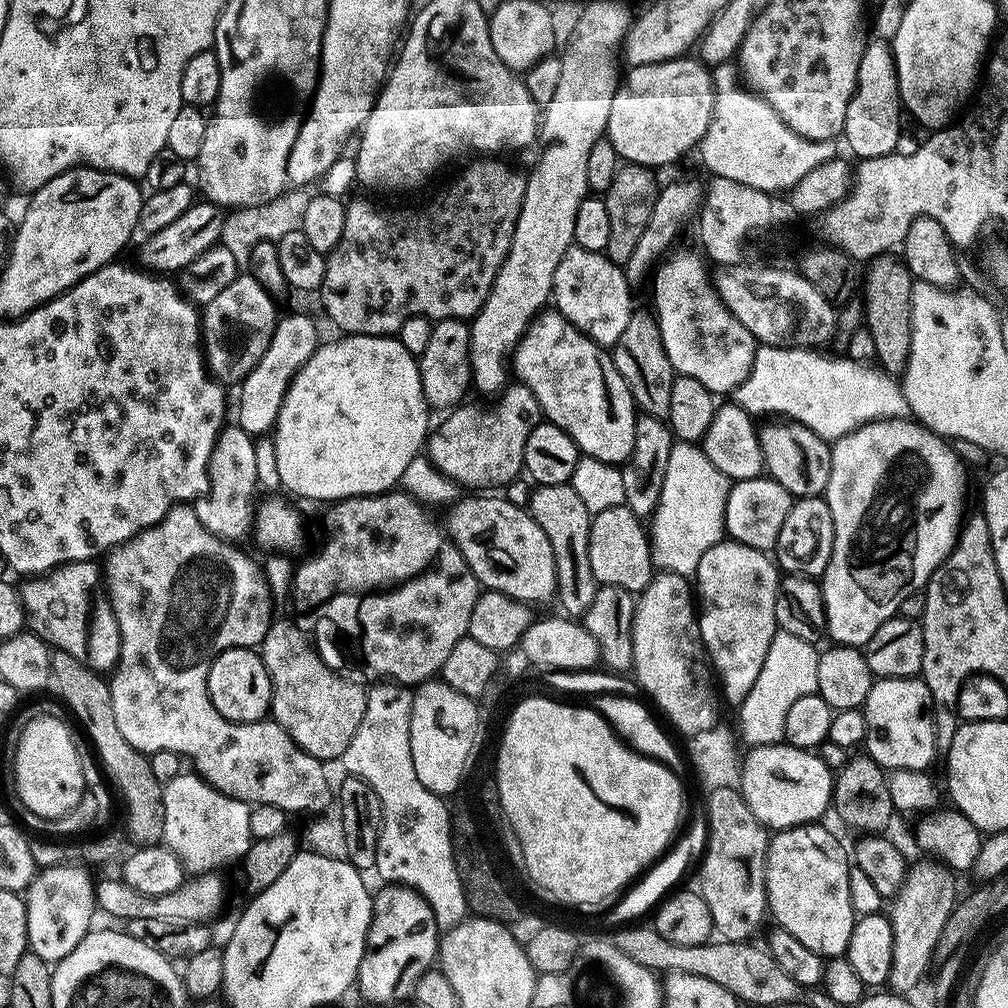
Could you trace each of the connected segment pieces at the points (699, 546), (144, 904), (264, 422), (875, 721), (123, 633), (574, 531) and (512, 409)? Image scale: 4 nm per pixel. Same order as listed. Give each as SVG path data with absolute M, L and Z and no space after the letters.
M676 440L670 450L662 494L650 517L653 565L685 578L695 577L702 554L725 539L729 507L728 476L706 458L703 447L687 440Z
M215 871L193 875L185 879L178 890L154 897L130 890L120 878L99 881L96 884L96 907L116 920L165 920L163 923L168 926L208 922L211 916L219 914L224 904L224 884L216 875Z
M288 316L277 319L276 329L268 343L266 354L262 354L262 358L254 366L254 370L250 370L250 374L244 377L238 385L240 391L240 409L237 410L234 416L235 423L240 425L242 430L246 430L249 436L253 438L261 437L263 434L268 434L275 429L276 419L278 418L278 410L284 401L286 390L291 386L292 379L296 377L296 371L302 367L312 353L318 347L318 339L316 340L316 328L312 325L312 320L308 316Z
M877 679L872 685L863 709L866 718L866 752L885 770L905 768L918 771L927 769L928 763L938 756L936 750L936 722L932 711L932 695L923 679Z
M180 502L169 509L156 524L141 529L129 540L117 544L103 557L105 560L104 568L102 564L102 588L104 584L105 590L108 591L106 600L112 607L112 614L117 622L117 632L120 635L120 655L116 658L108 680L110 702L114 706L114 722L118 722L118 730L121 732L122 738L126 738L126 742L130 742L130 746L134 746L145 754L162 750L170 750L174 754L178 754L187 763L189 760L196 767L193 768L195 775L222 794L234 800L241 800L242 803L249 806L269 804L270 806L278 806L283 812L295 814L295 812L310 807L311 804L318 803L327 794L328 780L324 777L325 765L321 761L315 760L310 754L306 754L306 750L298 747L290 738L290 734L286 734L286 730L282 730L282 726L271 718L256 720L252 724L236 724L233 720L226 719L222 714L218 714L218 710L213 706L208 693L210 666L216 660L217 654L231 648L255 649L263 642L266 630L274 619L274 613L272 613L274 599L268 586L265 569L259 563L256 565L246 553L239 552L236 547L235 543L226 541L223 537L215 536L213 532L206 530L206 526L202 526L202 522L196 516L195 507Z
M571 483L541 484L531 489L531 496L526 508L550 542L550 550L556 567L555 595L560 596L560 604L565 608L563 611L572 618L583 617L584 611L594 600L598 587L594 578L594 570L590 570L588 550L590 513L586 502L582 502L582 498L578 498Z
M520 384L514 386L512 389L509 387L499 397L501 400L489 408L465 403L451 409L445 415L448 417L437 428L435 425L429 435L426 441L428 460L436 471L461 489L500 490L521 475L526 438L530 438L537 424L541 423L542 413L527 388Z

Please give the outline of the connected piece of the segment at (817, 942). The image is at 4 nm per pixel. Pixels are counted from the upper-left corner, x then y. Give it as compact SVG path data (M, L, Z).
M813 822L810 824L798 824L794 828L786 828L777 831L775 835L768 841L768 857L766 858L766 890L768 891L768 912L776 919L775 923L779 927L785 928L790 934L794 934L794 938L798 938L798 942L802 942L802 946L806 946L806 950L814 950L814 954L818 954L821 958L840 958L847 953L850 942L850 934L852 927L856 925L858 919L856 912L852 908L850 902L850 882L848 881L848 869L850 867L850 856L844 853L844 848L840 845L840 840L828 828L823 828L823 823Z

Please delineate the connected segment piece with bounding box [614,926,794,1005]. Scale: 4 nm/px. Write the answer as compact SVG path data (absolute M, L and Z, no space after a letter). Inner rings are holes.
M640 926L621 927L617 931L620 933L614 937L614 943L622 950L622 954L626 954L626 958L634 958L638 966L648 968L655 974L675 971L710 978L710 982L718 982L722 990L734 994L736 999L745 1005L784 1004L792 996L794 985L791 978L781 970L778 962L774 962L767 950L763 947L755 948L752 942L721 939L720 944L709 942L698 946L678 946L662 938L655 926L636 927Z

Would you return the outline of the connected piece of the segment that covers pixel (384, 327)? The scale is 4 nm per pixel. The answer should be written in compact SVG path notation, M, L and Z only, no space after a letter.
M476 158L476 161L441 196L434 197L429 204L424 204L421 208L379 208L368 200L347 201L344 209L346 224L342 226L342 236L338 238L338 244L334 246L332 252L327 253L326 274L318 293L318 299L324 303L325 314L341 328L339 330L341 333L354 336L392 336L399 333L400 327L411 316L424 316L425 319L433 322L437 320L468 322L480 313L481 306L486 302L486 298L496 284L500 267L504 265L504 260L512 249L512 239L528 185L528 177L523 171L520 173L518 169L511 168L510 165L496 159L500 158Z

